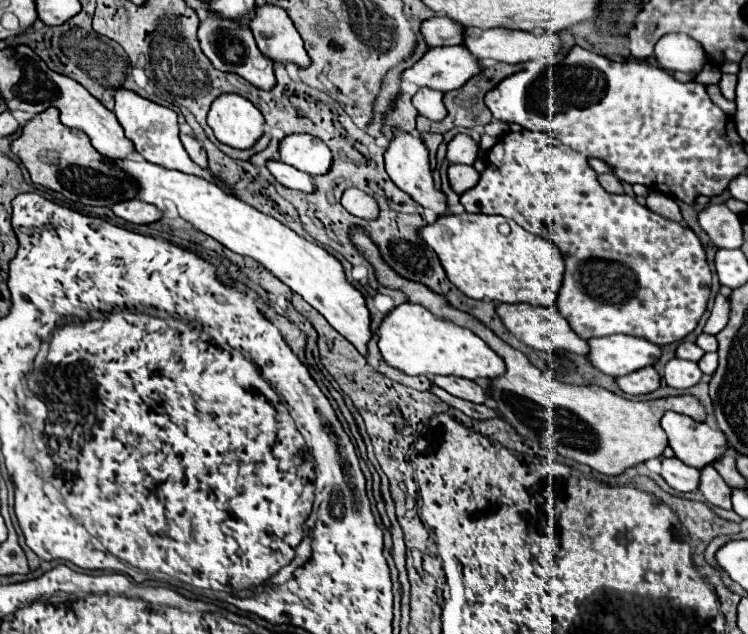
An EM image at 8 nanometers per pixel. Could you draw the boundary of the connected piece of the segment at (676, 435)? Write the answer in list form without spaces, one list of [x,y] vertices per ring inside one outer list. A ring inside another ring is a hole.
[[[665,412],[661,426],[663,426],[663,430],[669,438],[669,446],[675,450],[677,458],[697,470],[711,466],[729,448],[721,430],[695,422],[689,416]]]

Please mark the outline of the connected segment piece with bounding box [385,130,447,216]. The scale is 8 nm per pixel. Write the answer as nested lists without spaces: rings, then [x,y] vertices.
[[[395,132],[395,138],[391,140],[387,152],[385,152],[385,168],[389,178],[395,182],[397,188],[407,192],[419,206],[429,208],[435,212],[435,216],[445,216],[447,214],[447,196],[433,186],[431,170],[429,170],[429,156],[427,148],[421,142],[421,138],[407,134],[407,132]]]

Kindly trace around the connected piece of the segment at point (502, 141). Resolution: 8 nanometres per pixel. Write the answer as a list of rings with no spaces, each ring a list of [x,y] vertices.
[[[521,130],[521,132],[509,132],[509,134],[501,136],[497,140],[497,144],[487,154],[487,168],[481,172],[481,178],[479,178],[477,186],[471,188],[469,192],[461,194],[461,204],[465,206],[467,212],[501,214],[505,218],[511,218],[519,226],[523,226],[527,232],[543,236],[543,238],[547,238],[547,240],[551,240],[553,244],[559,246],[559,250],[563,254],[563,260],[565,260],[565,278],[563,278],[563,286],[559,290],[557,310],[561,312],[561,316],[565,316],[565,320],[569,322],[573,332],[577,332],[585,340],[597,338],[597,336],[611,336],[611,334],[633,334],[633,336],[651,340],[659,346],[665,346],[665,344],[671,344],[671,342],[681,342],[689,332],[693,332],[699,318],[705,312],[705,306],[707,306],[707,300],[709,300],[709,288],[711,288],[711,270],[709,270],[709,264],[707,264],[705,248],[703,248],[701,240],[697,238],[697,234],[691,228],[681,226],[679,222],[667,220],[667,218],[647,210],[645,206],[635,202],[635,198],[615,196],[615,194],[605,192],[601,188],[601,184],[597,184],[597,174],[595,174],[593,168],[589,168],[587,158],[583,154],[573,152],[569,146],[561,144],[559,140],[553,140],[553,138],[545,136],[543,132]]]

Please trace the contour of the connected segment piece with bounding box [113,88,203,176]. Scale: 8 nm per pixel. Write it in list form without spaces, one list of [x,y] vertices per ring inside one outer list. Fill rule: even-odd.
[[[117,90],[115,94],[115,116],[119,120],[119,124],[125,130],[125,136],[133,142],[135,150],[151,164],[169,168],[169,170],[179,170],[185,174],[193,174],[193,176],[203,176],[203,170],[193,164],[193,160],[187,156],[185,148],[181,146],[179,140],[179,124],[177,124],[177,114],[171,108],[159,106],[155,102],[149,102],[145,98],[141,98],[139,94],[131,92],[131,90]]]

